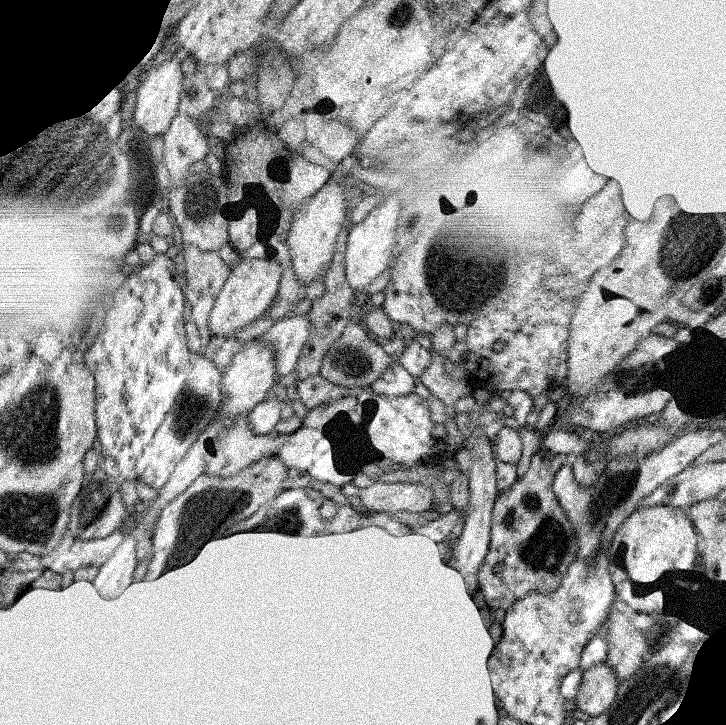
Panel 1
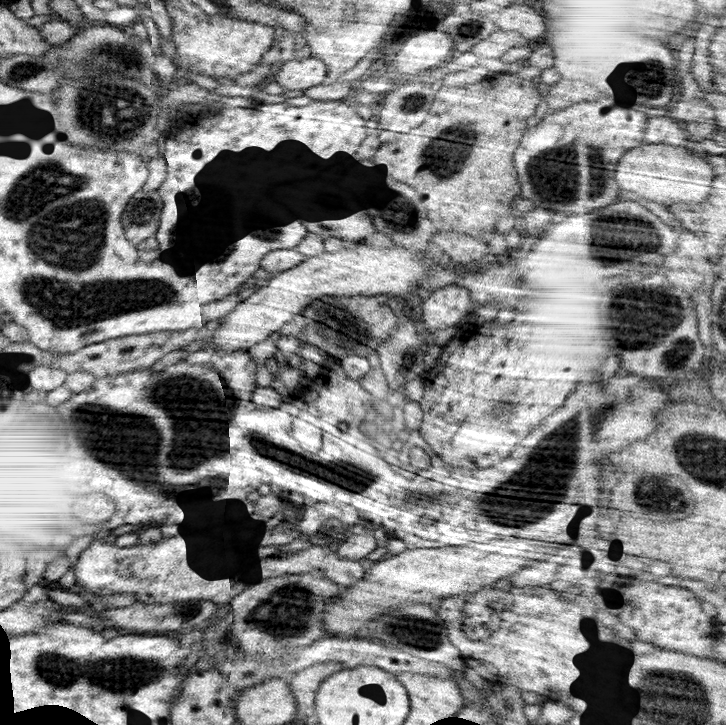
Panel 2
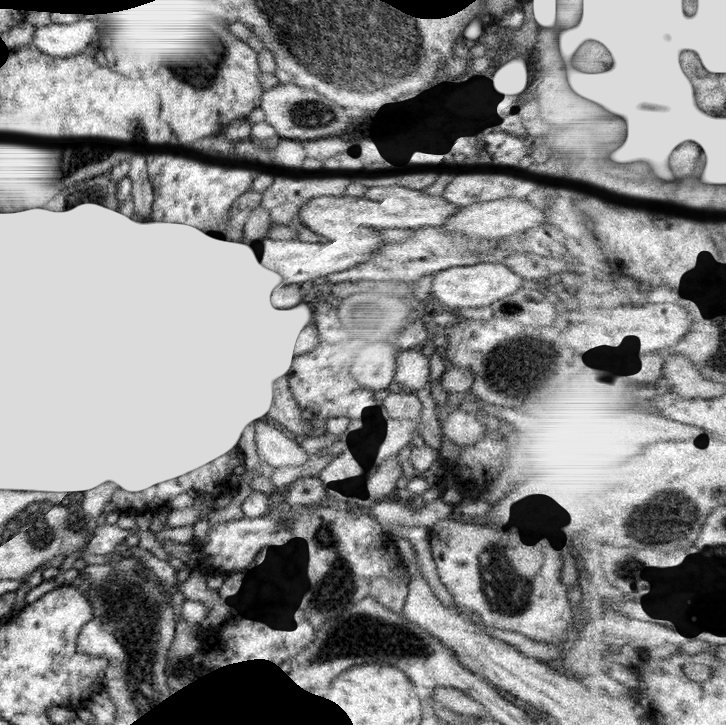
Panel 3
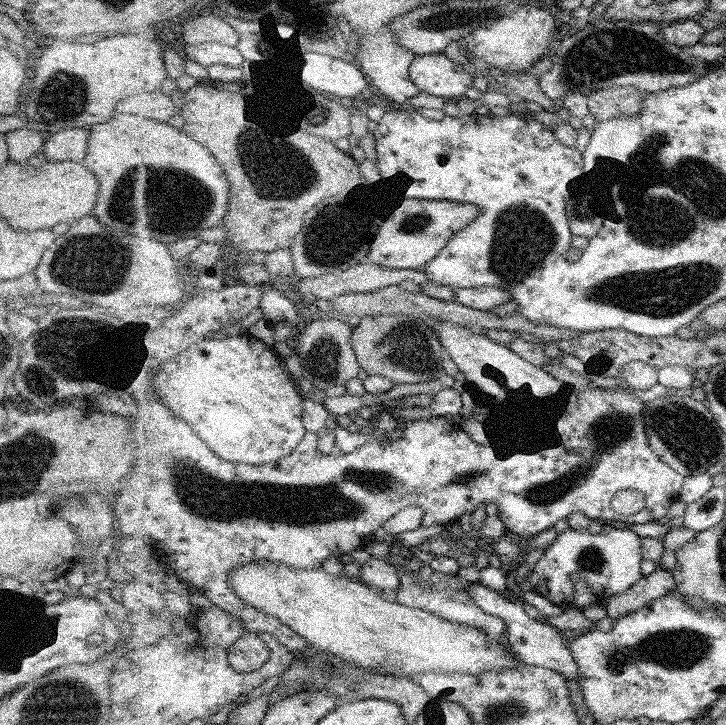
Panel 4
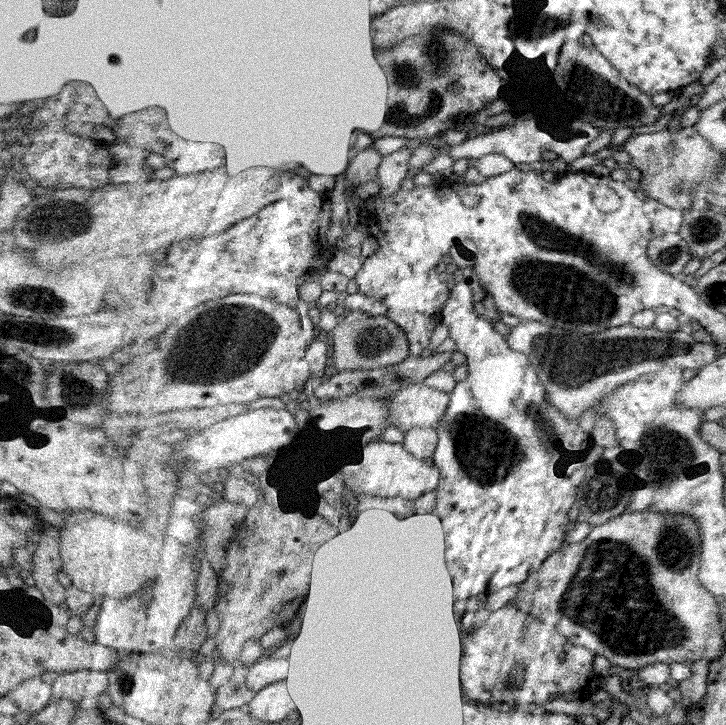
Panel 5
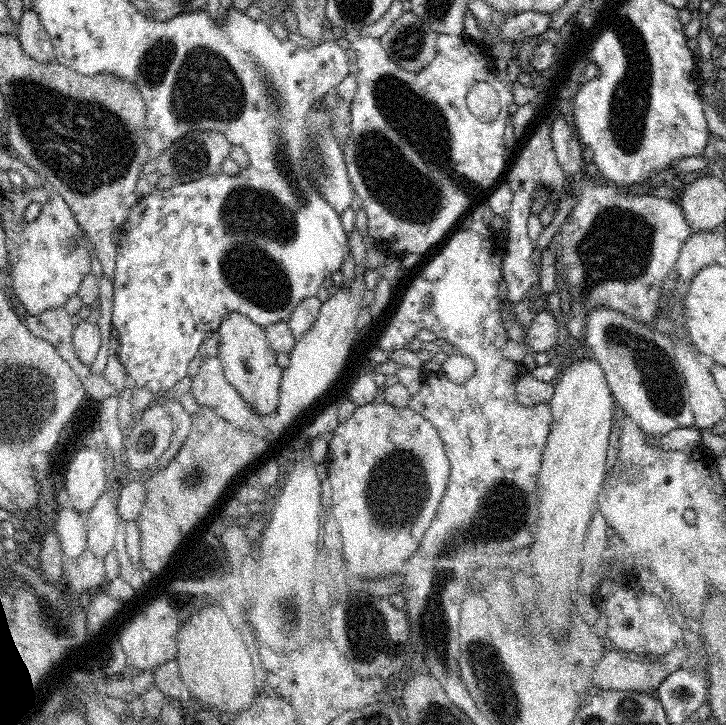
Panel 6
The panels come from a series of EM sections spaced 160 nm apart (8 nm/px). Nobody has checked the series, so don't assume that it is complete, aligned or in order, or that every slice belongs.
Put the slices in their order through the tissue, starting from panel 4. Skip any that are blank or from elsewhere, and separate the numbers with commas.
4, 2, 6, 5, 1, 3

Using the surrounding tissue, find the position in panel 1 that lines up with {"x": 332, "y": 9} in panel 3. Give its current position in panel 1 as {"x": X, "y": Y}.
{"x": 36, "y": 157}

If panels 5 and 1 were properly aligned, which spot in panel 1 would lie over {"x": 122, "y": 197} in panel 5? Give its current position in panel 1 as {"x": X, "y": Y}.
{"x": 671, "y": 295}

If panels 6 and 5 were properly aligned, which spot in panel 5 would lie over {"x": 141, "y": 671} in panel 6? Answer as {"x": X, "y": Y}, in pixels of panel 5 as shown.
{"x": 100, "y": 634}

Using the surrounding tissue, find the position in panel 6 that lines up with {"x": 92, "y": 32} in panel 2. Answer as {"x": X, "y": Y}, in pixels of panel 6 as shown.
{"x": 5, "y": 130}

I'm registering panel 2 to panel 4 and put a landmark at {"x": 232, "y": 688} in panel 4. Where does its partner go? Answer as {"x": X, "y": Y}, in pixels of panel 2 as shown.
{"x": 491, "y": 660}

